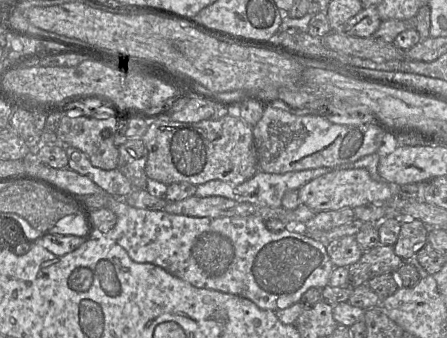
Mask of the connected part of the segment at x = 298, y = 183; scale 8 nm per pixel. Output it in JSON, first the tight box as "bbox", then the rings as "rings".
{"bbox":[195,167,334,208],"rings":[[[321,167],[284,174],[258,171],[252,178],[237,185],[222,180],[198,185],[195,195],[201,198],[221,196],[256,206],[278,208],[282,206],[282,198],[287,191],[298,191],[311,180],[332,169],[334,168]]]}

